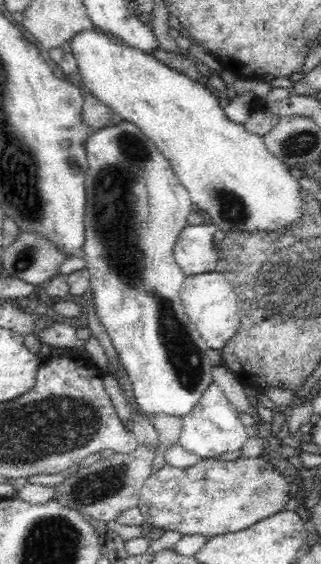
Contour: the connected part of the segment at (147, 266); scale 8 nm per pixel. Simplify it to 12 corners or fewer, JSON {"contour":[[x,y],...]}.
{"contour":[[135,125],[86,139],[95,315],[145,415],[213,382],[175,241],[195,210]]}

